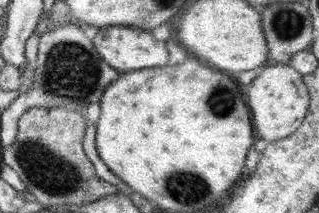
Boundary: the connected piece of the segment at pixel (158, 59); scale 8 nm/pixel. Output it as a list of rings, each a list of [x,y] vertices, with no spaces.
[[[136,27],[102,28],[92,42],[102,60],[120,72],[168,64],[165,42],[155,39],[151,31]]]

